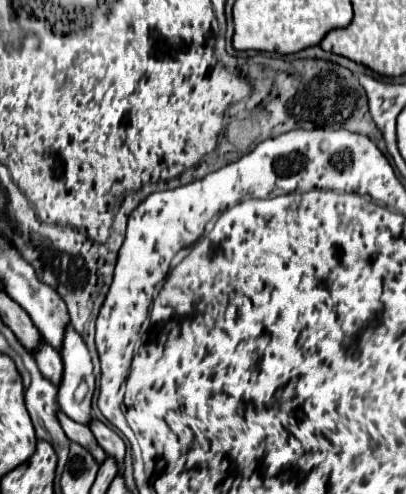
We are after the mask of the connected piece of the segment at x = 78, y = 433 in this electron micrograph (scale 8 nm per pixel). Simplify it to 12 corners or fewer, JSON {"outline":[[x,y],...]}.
{"outline":[[55,412],[65,436],[83,444],[99,462],[103,448],[95,444],[91,430],[85,424],[67,420],[63,412]]}

